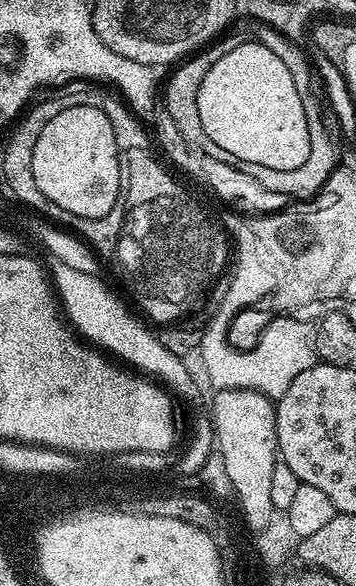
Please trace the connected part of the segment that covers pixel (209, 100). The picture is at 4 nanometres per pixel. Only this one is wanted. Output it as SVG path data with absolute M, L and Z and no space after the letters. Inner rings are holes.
M259 40L244 42L233 50L225 49L224 55L210 68L198 88L198 113L204 133L238 161L250 161L277 170L296 169L306 163L310 153L310 135L307 131L310 110L305 96L298 93L286 65Z

